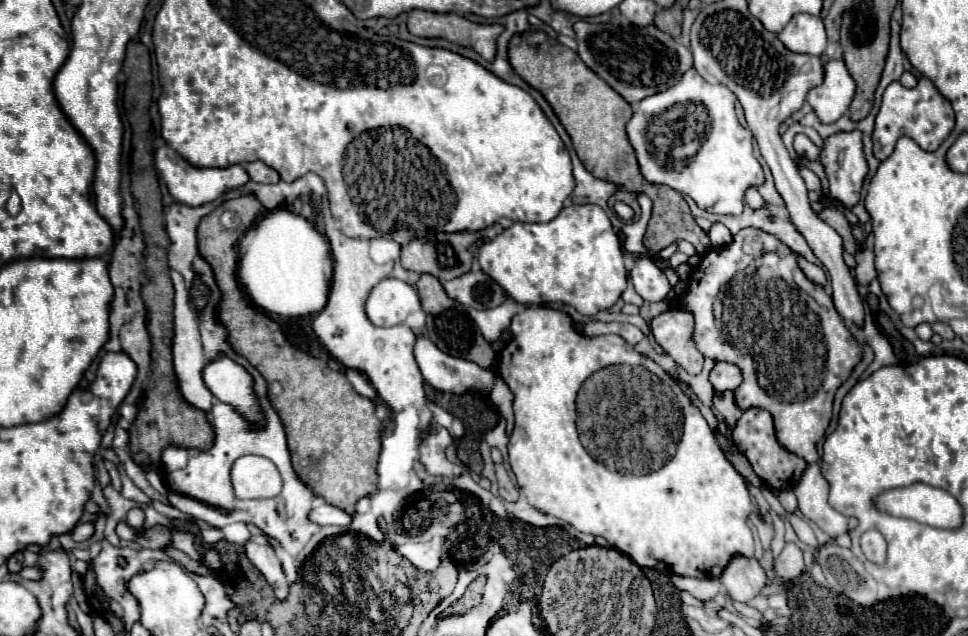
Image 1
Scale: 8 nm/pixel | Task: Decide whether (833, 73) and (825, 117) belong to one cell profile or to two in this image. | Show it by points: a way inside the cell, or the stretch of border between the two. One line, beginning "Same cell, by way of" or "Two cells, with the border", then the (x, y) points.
Same cell, by way of (830, 104)

